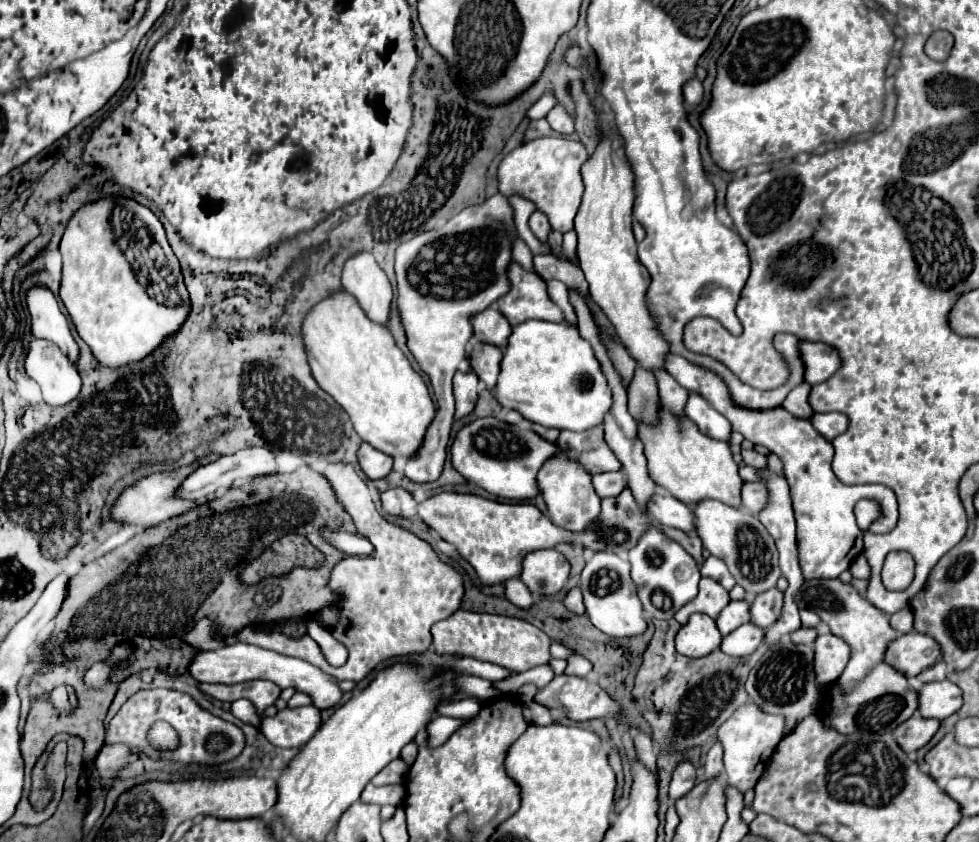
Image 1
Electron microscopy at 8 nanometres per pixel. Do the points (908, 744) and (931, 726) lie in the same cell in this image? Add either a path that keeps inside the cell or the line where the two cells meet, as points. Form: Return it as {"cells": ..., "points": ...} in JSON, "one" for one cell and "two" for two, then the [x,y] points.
{"cells":"one","points":[[915,740]]}

